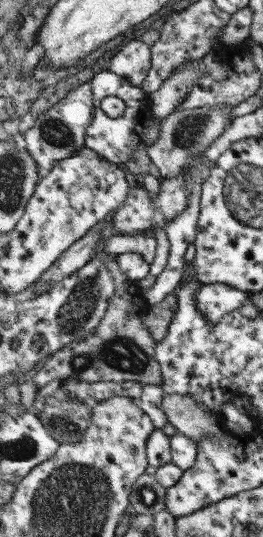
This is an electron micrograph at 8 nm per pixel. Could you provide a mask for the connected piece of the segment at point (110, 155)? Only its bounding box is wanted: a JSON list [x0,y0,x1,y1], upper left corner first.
[86,69,154,165]

